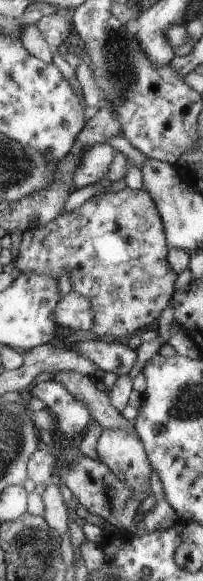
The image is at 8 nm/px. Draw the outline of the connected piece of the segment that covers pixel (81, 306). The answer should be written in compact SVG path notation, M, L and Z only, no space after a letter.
M72 289L56 304L54 322L70 330L90 330L94 326L94 312L90 300Z

